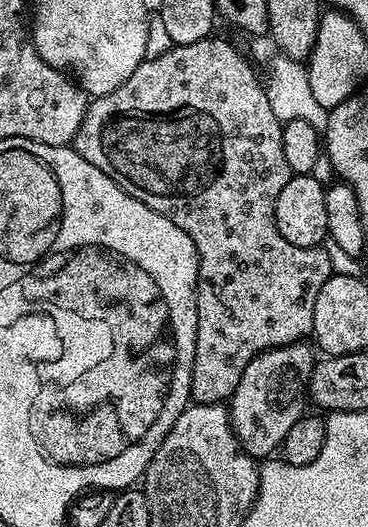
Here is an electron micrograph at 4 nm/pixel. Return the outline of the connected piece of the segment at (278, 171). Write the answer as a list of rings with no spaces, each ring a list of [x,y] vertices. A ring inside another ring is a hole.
[[[212,36],[197,40],[197,44],[185,44],[184,46],[172,45],[161,56],[147,58],[113,92],[98,95],[88,105],[87,115],[81,120],[81,128],[75,133],[73,148],[93,168],[101,168],[109,180],[113,180],[129,196],[141,200],[153,212],[173,220],[181,232],[193,240],[195,251],[199,257],[199,275],[195,285],[195,307],[197,308],[197,336],[195,337],[195,359],[191,369],[191,402],[195,404],[223,404],[231,397],[231,393],[241,384],[241,376],[245,368],[261,352],[272,350],[278,346],[291,346],[294,342],[303,342],[311,334],[313,328],[313,304],[317,304],[317,292],[321,292],[321,284],[329,280],[333,273],[331,258],[323,251],[322,245],[301,248],[289,244],[285,236],[277,228],[275,209],[277,208],[277,196],[281,196],[281,188],[289,184],[293,176],[291,168],[282,147],[283,126],[275,118],[273,109],[269,106],[264,83],[255,75],[253,67],[247,63],[247,58],[231,42],[223,38]]]

